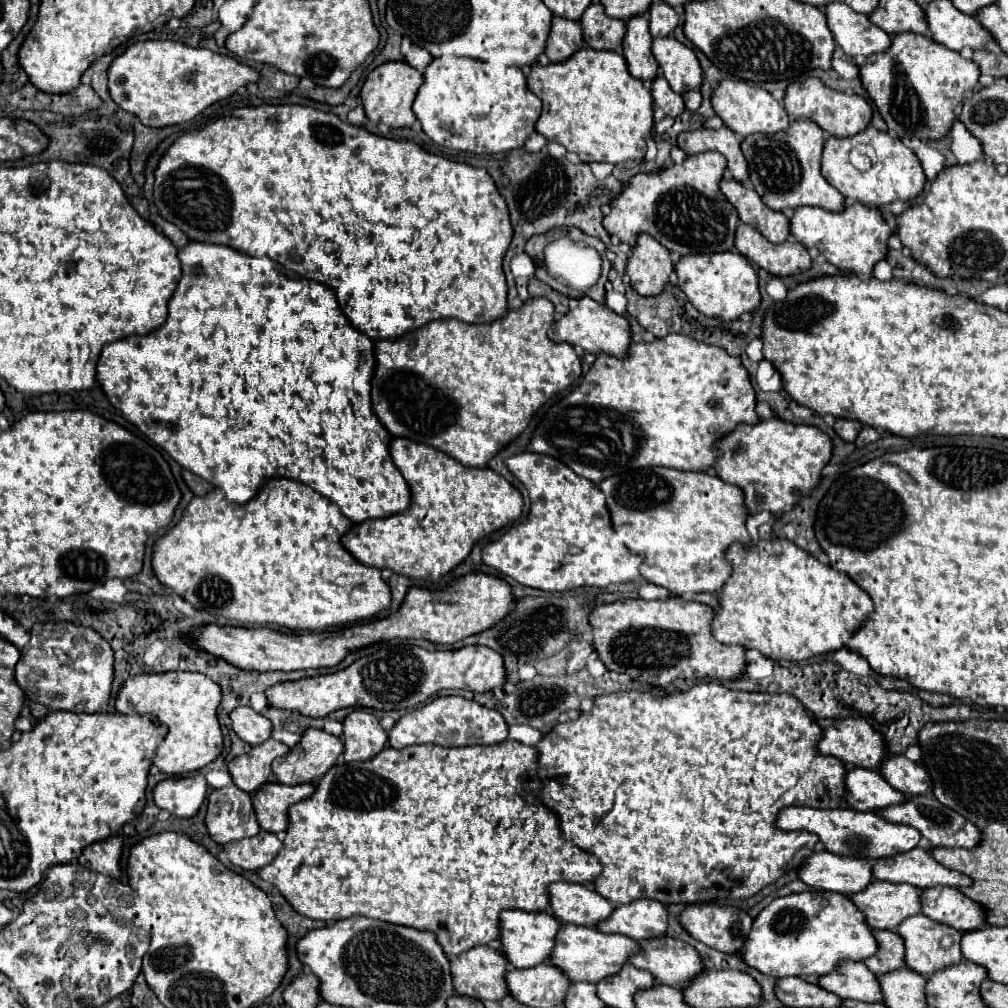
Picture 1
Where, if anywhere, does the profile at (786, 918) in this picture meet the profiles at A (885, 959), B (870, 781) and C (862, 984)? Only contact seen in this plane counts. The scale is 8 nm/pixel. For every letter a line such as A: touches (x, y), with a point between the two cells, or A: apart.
A: touches (876, 945)
B: apart
C: touches (838, 964)

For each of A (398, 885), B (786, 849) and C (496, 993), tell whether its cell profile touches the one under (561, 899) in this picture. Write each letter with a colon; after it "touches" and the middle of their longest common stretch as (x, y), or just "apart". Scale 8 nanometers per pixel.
A: touches (562, 881)
B: touches (602, 896)
C: apart

